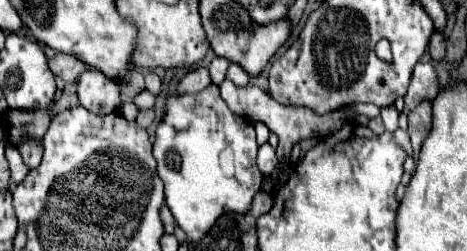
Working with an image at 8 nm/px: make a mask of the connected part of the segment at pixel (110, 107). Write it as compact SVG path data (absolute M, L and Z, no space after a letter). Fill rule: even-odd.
M87 68L77 82L77 98L83 108L93 114L113 114L121 108L119 84L103 78L97 70Z

